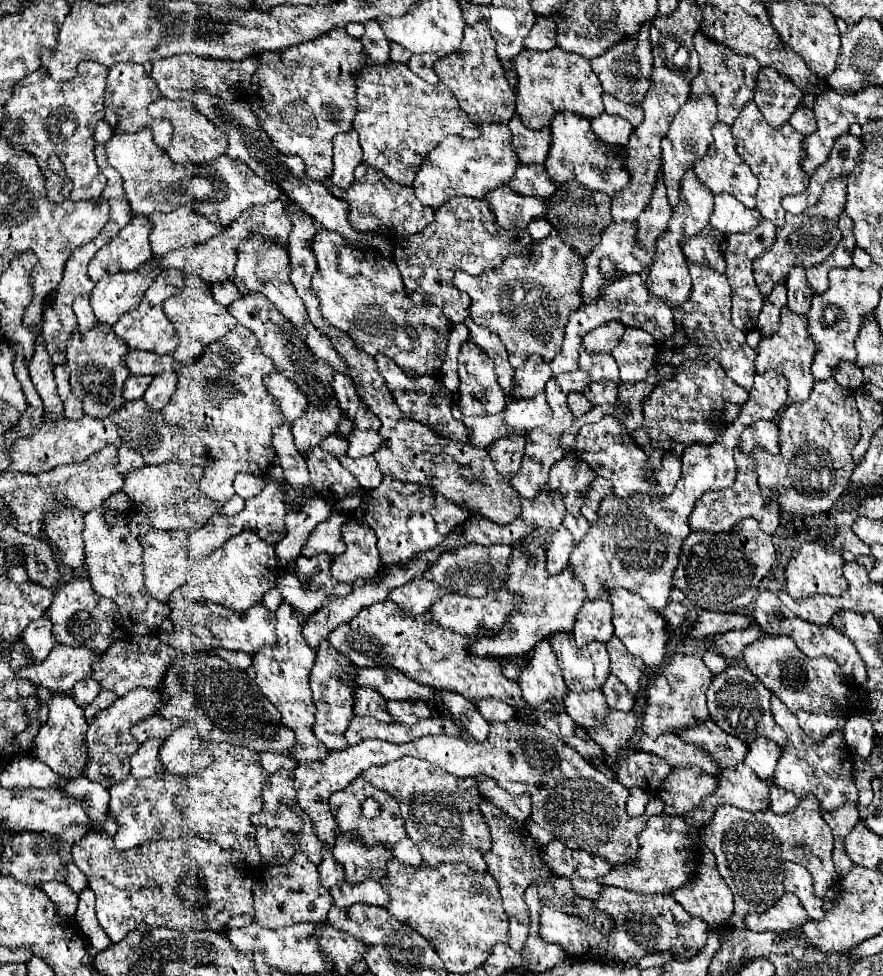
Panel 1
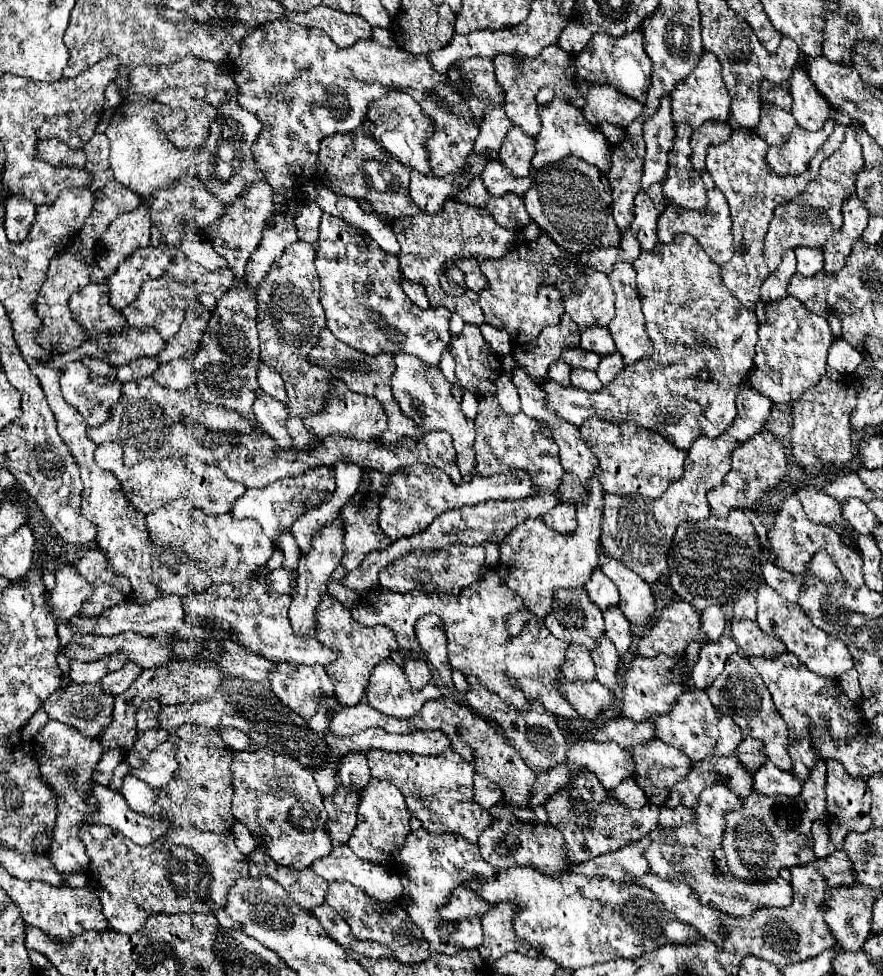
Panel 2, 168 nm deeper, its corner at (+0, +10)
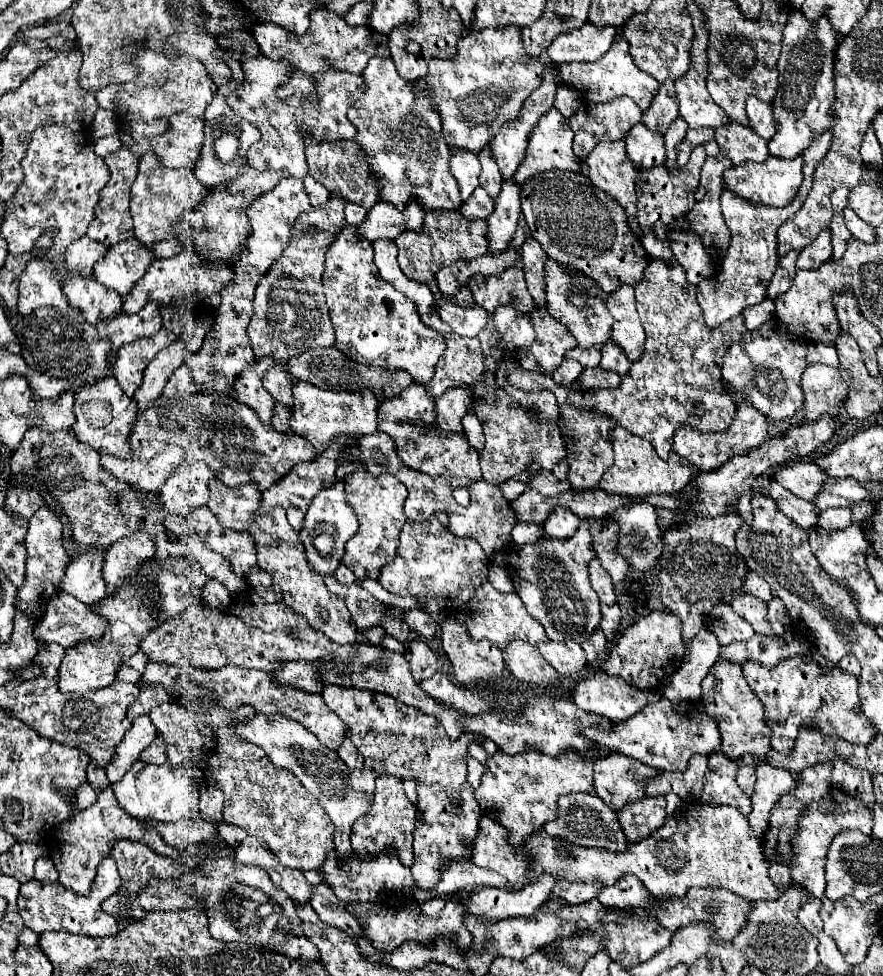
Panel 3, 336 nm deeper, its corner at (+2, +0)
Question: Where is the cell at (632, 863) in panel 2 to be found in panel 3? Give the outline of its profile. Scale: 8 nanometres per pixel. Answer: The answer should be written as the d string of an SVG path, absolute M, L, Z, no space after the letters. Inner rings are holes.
M558 881L554 885L554 891L550 891L550 897L558 897L560 901L566 901L566 905L580 905L590 899L594 899L600 891L600 883L570 883L570 881Z

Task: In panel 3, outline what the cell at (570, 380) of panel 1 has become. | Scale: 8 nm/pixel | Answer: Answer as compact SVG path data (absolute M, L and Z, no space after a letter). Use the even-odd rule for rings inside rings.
M576 347L576 349L570 349L570 351L566 353L566 357L580 361L584 367L598 367L598 361L602 359L600 349L596 349L596 347L590 347L590 349Z

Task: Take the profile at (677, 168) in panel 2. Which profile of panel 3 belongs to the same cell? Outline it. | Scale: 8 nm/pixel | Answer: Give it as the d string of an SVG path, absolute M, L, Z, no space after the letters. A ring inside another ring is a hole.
M678 117L676 121L674 121L674 125L670 125L670 129L666 131L666 151L668 151L668 161L664 163L668 169L672 169L672 153L674 153L674 149L676 149L676 145L684 139L684 135L686 135L686 131L688 131L688 125L686 125L686 121L682 121L682 117Z

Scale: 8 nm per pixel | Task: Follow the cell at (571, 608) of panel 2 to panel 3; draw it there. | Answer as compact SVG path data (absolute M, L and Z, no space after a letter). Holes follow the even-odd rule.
M582 519L572 537L546 537L546 545L528 543L508 551L508 573L528 613L540 621L552 641L566 641L570 635L592 635L600 623L600 601L588 579L588 563L596 557L588 519Z

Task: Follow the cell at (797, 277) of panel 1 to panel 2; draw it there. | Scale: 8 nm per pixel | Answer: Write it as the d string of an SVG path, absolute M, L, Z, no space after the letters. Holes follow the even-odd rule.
M800 247L796 251L798 273L804 277L812 277L822 269L822 251L818 247Z

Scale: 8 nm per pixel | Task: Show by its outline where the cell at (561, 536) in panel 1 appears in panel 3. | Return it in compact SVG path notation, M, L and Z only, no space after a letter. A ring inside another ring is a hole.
M558 507L546 519L544 529L548 537L570 537L578 525L580 525L580 517L576 513L572 513L566 507Z

